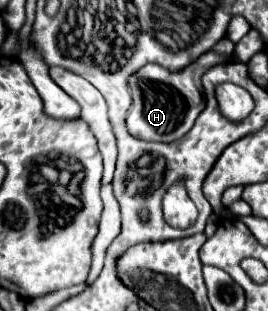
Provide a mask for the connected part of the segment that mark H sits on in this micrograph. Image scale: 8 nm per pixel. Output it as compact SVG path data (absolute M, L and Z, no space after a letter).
M217 52L203 54L197 62L189 64L181 72L169 72L167 68L161 68L157 64L143 66L137 74L131 76L129 88L133 94L133 106L127 116L127 130L131 136L141 140L153 140L153 142L173 142L187 134L187 130L193 126L195 118L205 108L205 94L201 76L217 66L227 62L229 58Z

